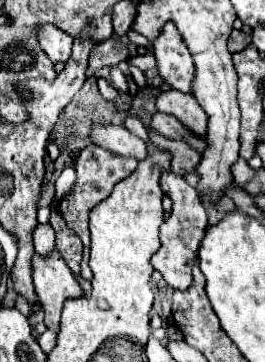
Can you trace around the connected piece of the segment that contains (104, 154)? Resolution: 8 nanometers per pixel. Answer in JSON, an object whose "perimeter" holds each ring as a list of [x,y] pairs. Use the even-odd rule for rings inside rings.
{"perimeter":[[[86,146],[80,150],[80,156],[76,160],[76,174],[78,174],[78,180],[76,180],[76,186],[72,190],[72,194],[68,194],[62,202],[60,202],[60,214],[64,216],[66,224],[80,236],[80,240],[84,242],[84,258],[82,258],[82,272],[80,276],[84,280],[90,280],[92,278],[92,270],[88,266],[88,256],[90,256],[90,230],[88,230],[88,214],[90,210],[100,204],[110,192],[112,188],[126,176],[130,176],[132,172],[136,170],[136,160],[134,158],[122,158],[102,146]]]}

